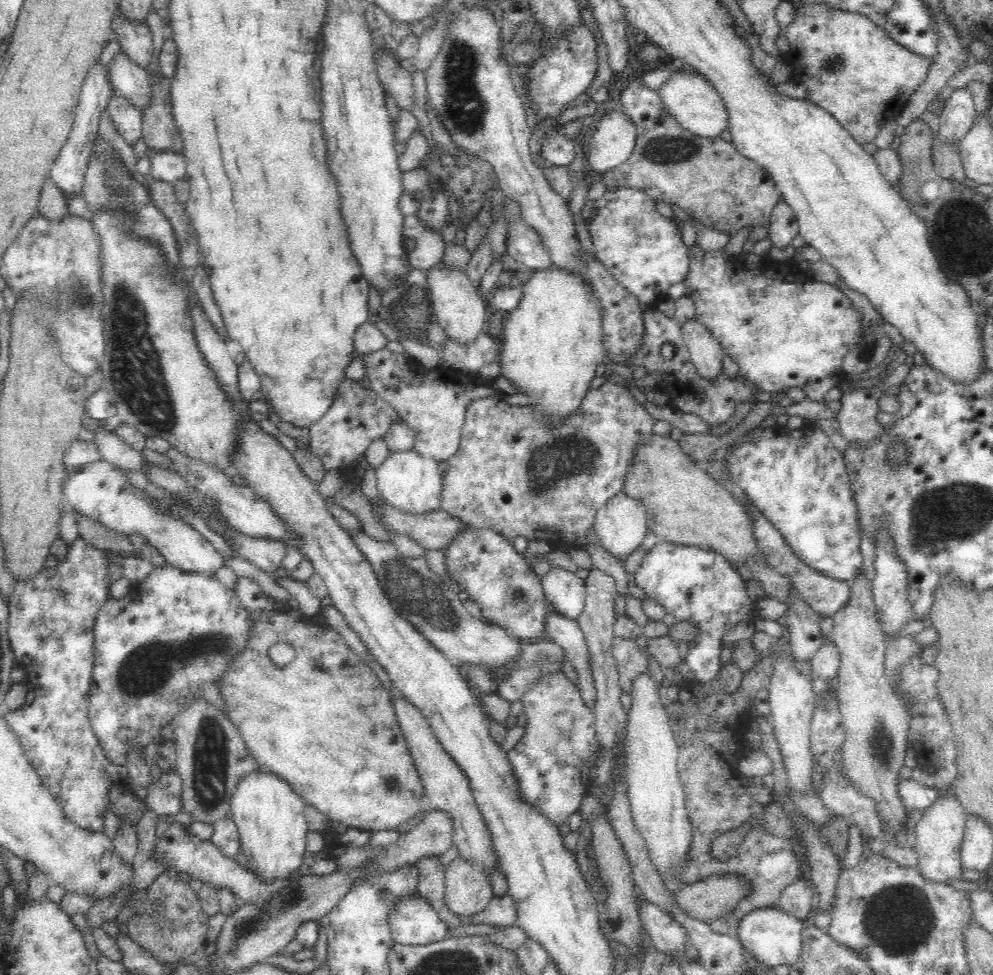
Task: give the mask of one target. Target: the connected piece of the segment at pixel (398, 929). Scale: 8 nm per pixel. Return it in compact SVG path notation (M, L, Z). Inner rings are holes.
M424 896L398 897L389 908L387 921L391 937L402 944L428 944L447 937L447 924Z

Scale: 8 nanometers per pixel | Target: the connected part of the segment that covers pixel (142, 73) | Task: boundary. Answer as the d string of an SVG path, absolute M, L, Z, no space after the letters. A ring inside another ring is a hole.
M118 52L108 64L107 74L114 90L124 94L139 110L144 110L150 100L149 74L126 52Z

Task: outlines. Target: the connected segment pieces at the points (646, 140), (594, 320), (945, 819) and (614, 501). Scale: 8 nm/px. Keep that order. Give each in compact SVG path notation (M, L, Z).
M632 79L630 84L617 91L620 94L620 111L631 119L636 131L635 147L632 154L620 167L606 172L602 176L604 190L612 192L618 188L634 188L648 193L655 201L678 206L700 223L733 236L744 227L768 227L770 214L774 212L778 202L783 200L782 191L771 178L766 168L759 166L750 157L742 155L732 142L718 136L702 136L690 133L678 124L666 110L654 92L646 87L640 79Z
M555 268L542 270L522 280L524 296L516 310L505 316L500 336L500 353L498 361L501 366L501 377L508 380L516 394L526 396L531 408L533 422L541 424L545 430L562 428L564 420L574 416L582 400L592 388L594 376L600 374L600 368L607 362L602 342L602 316L598 302L587 292L587 284L577 276L563 274Z
M952 794L939 796L929 804L917 822L914 836L916 836L915 849L918 853L918 872L929 881L947 883L948 879L961 876L961 842L966 830L966 810L962 802Z
M620 491L598 509L593 529L604 550L626 559L643 544L649 533L647 525L643 504Z

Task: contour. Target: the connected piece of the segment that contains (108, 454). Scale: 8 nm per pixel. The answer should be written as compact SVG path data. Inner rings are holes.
M102 428L93 432L93 441L100 451L102 460L115 464L123 471L139 470L144 460L140 451L124 443L116 432Z

